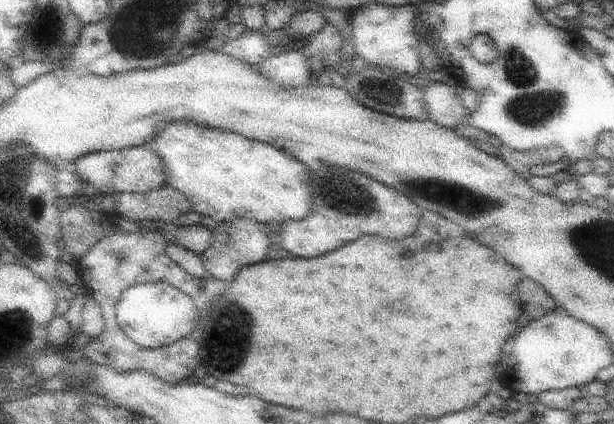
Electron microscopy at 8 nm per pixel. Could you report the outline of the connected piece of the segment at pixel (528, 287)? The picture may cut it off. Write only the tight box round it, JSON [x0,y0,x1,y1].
[519,278,558,320]

